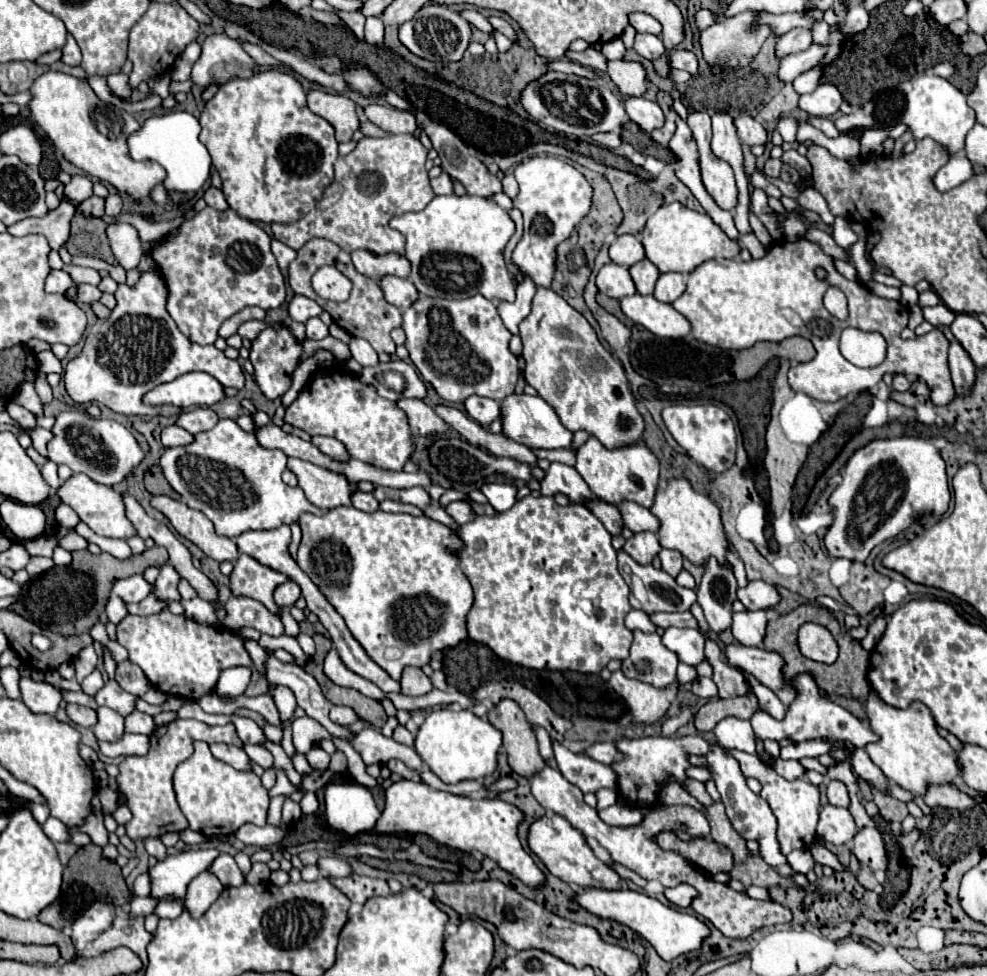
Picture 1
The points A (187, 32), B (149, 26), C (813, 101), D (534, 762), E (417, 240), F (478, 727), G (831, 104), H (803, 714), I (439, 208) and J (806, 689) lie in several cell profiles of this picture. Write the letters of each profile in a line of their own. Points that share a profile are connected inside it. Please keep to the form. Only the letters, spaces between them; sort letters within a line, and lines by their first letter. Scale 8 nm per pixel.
A B
C G
D
E I
F
H J

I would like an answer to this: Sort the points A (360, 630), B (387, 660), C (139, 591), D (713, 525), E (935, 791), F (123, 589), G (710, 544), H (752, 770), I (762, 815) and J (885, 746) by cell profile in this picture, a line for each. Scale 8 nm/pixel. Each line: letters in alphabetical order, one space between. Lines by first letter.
A B
C F
D G
E
H
I
J

